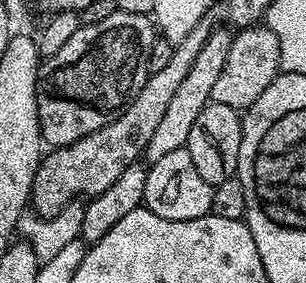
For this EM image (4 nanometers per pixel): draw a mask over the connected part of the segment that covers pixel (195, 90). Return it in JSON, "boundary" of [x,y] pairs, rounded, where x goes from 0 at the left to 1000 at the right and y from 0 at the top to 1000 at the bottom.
{"boundary":[[[709,102],[686,117],[673,159],[660,159],[660,177],[647,187],[647,205],[634,212],[621,258],[608,258],[595,304],[569,325],[556,375],[542,385],[542,413],[529,413],[529,431],[516,438],[503,484],[490,484],[490,512],[477,512],[464,541],[487,580],[529,569],[529,555],[542,555],[542,541],[569,541],[569,527],[611,519],[621,452],[634,445],[647,399],[660,399],[660,385],[690,353],[699,286],[712,286],[712,272],[725,261],[725,230],[739,230],[739,187],[752,187],[758,127],[755,106]]]}

